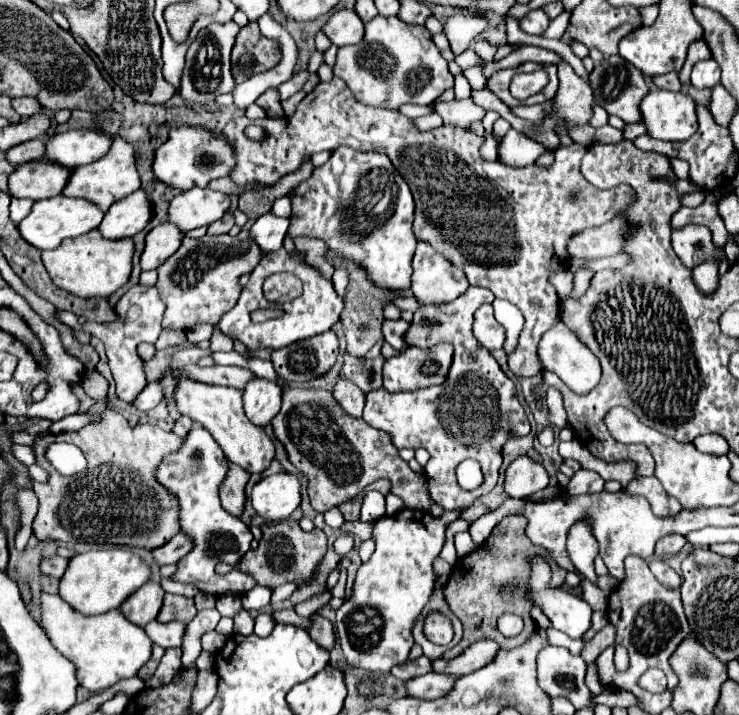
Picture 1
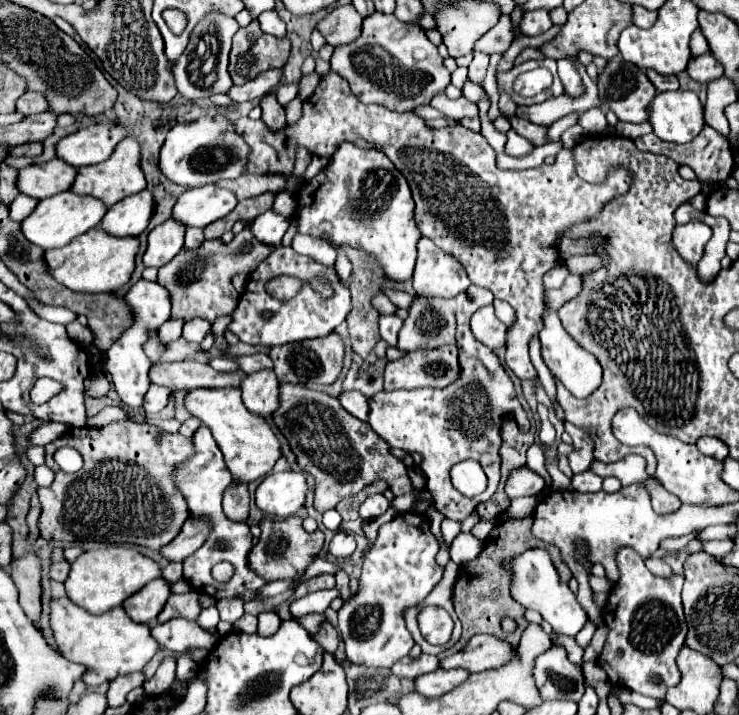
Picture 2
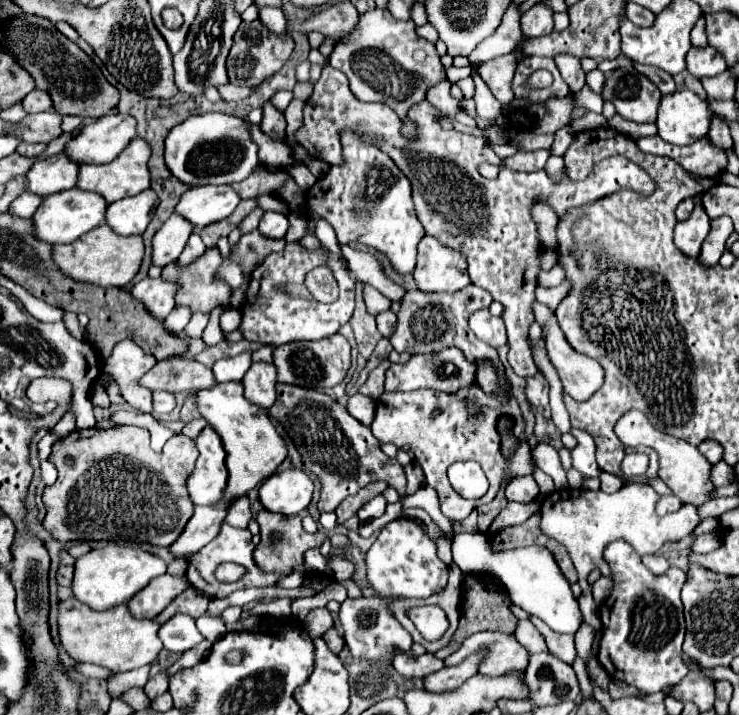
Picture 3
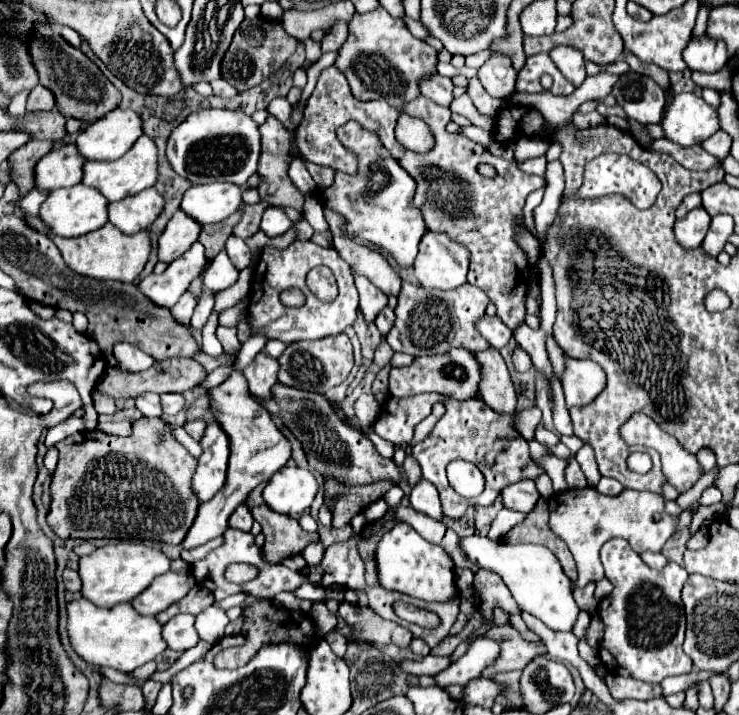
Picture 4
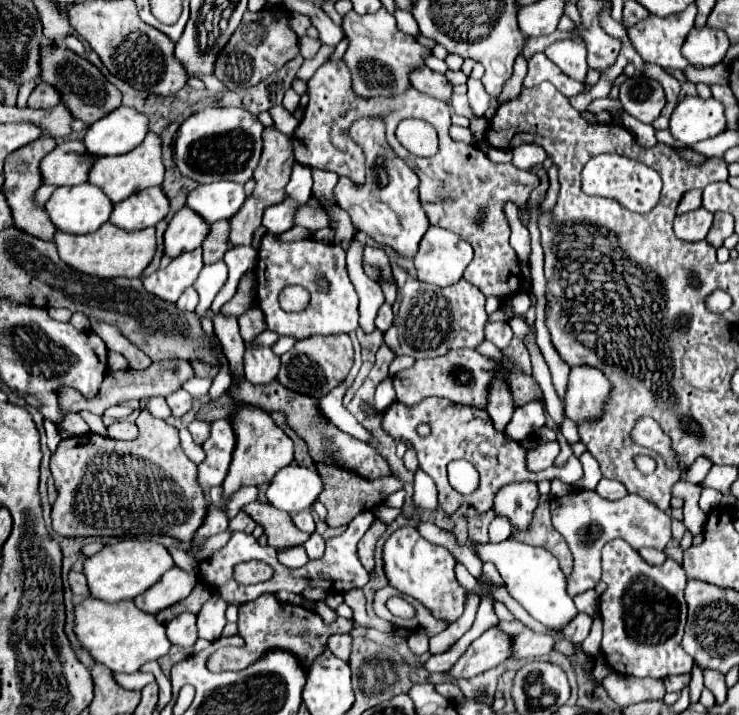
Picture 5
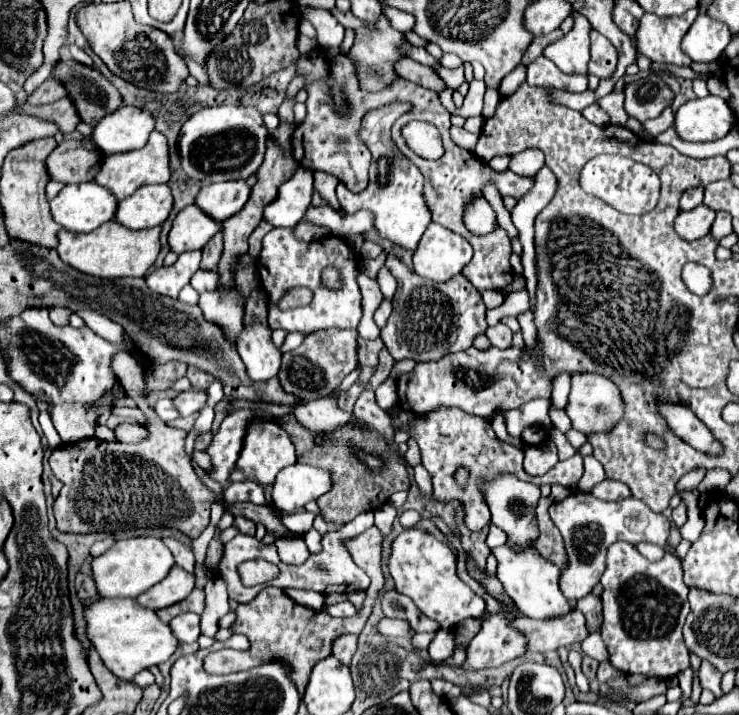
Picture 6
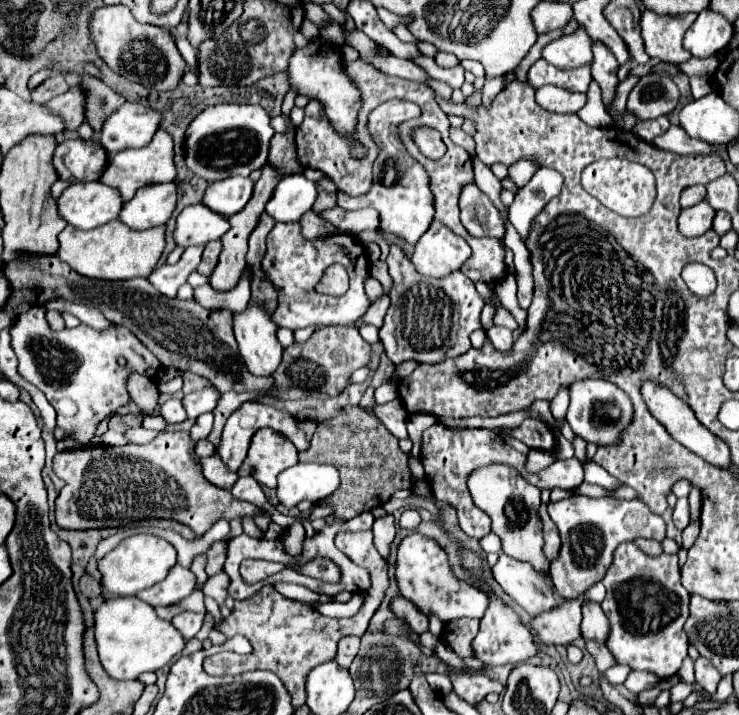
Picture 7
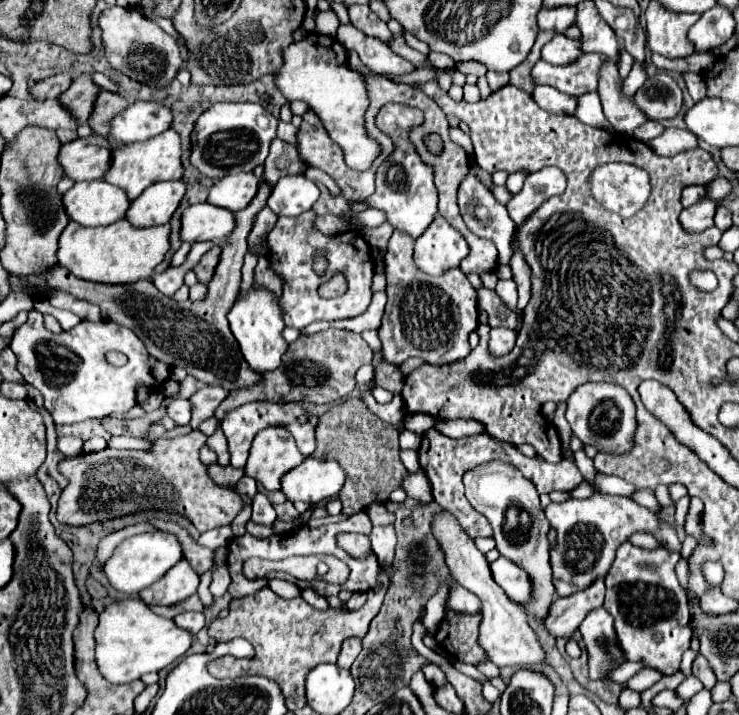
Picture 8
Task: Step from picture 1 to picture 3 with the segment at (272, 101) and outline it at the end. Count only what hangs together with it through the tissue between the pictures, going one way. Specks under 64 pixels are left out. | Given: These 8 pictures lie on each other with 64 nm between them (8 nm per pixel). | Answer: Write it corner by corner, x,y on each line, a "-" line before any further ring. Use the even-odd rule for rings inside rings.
268,100
268,102
264,102
264,106
262,106
262,112
264,112
264,116
262,116
262,122
260,122
260,126
262,126
262,130
266,132
266,134
270,134
270,136
274,136
274,138
284,138
286,136
286,120
284,120
284,114

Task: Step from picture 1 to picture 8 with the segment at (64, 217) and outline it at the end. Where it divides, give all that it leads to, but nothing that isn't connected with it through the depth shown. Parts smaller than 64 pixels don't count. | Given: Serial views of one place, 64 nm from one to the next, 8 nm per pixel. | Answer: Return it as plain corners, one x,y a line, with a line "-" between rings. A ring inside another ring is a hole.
104,180
76,182
64,196
68,218
82,226
108,226
120,218
130,206
126,192

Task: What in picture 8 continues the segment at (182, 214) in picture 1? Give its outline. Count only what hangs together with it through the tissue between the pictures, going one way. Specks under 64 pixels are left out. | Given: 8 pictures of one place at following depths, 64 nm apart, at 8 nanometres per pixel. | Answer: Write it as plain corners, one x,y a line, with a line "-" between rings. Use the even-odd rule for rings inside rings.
254,174
224,176
210,188
208,202
218,208
228,208
230,212
238,212
250,204
258,190
258,182
260,180

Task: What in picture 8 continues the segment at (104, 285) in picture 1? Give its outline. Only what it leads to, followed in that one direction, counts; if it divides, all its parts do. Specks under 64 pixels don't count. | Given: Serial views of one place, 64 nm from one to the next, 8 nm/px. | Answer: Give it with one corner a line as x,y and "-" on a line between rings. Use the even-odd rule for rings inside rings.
126,220
116,224
84,228
76,222
68,222
60,236
58,244
58,262
68,268
74,276
104,282
104,284
128,284
140,278
150,278
154,268
164,260
164,254
170,248
168,242
170,224
152,226
152,228
134,228

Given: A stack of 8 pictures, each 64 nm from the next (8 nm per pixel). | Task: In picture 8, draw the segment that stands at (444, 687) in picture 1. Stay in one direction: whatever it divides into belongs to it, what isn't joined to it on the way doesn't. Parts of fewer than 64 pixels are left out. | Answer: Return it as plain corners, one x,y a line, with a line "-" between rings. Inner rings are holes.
442,512
436,516
432,530
442,544
442,550
446,552
446,562
454,580
460,582
464,588
472,590
482,600
482,622
480,622
478,644
486,652
488,660
494,662
496,666
520,666
520,668
544,660
544,652
538,644
534,630
526,622
526,614
520,610
518,604
508,600
504,590
492,580
486,556
474,546
474,540
464,534
456,518
450,512

